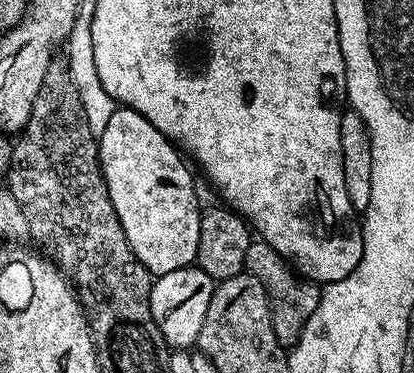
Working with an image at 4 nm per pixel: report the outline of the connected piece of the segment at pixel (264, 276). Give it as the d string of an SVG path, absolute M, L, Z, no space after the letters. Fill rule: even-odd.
M253 240L250 248L246 248L246 260L244 270L253 274L268 293L268 302L272 306L272 323L274 324L274 336L285 348L295 346L297 340L302 336L310 316L318 308L321 287L317 283L308 281L301 276L270 244L263 240Z

